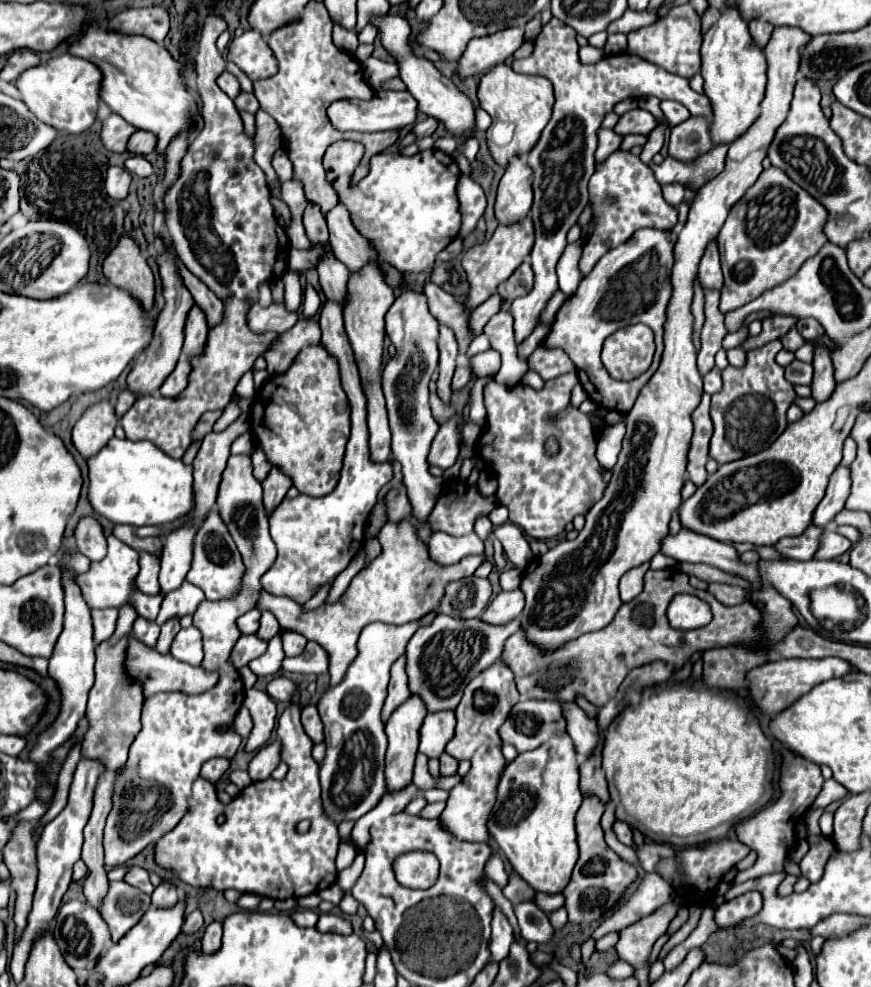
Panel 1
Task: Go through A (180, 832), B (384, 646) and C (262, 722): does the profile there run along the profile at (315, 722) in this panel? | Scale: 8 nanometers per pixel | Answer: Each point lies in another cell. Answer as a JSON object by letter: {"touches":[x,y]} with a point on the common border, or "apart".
{"A":{"touches":[304,728]},"B":{"touches":[322,722]},"C":"apart"}

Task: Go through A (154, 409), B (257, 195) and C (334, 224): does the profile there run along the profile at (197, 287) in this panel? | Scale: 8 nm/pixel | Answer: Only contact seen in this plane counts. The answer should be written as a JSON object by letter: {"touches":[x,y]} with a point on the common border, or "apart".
{"A":{"touches":[221,319]},"B":{"touches":[202,282]},"C":"apart"}

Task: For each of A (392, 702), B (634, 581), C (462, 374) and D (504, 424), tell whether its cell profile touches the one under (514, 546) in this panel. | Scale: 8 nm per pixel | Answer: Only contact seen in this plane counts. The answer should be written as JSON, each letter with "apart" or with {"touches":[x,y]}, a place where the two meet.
{"A":"apart","B":"apart","C":"apart","D":{"touches":[520,529]}}

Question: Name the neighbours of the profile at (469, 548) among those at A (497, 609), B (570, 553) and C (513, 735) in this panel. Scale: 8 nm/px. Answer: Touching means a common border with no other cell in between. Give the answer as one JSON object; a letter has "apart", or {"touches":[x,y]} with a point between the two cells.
{"A":"apart","B":"apart","C":"apart"}

